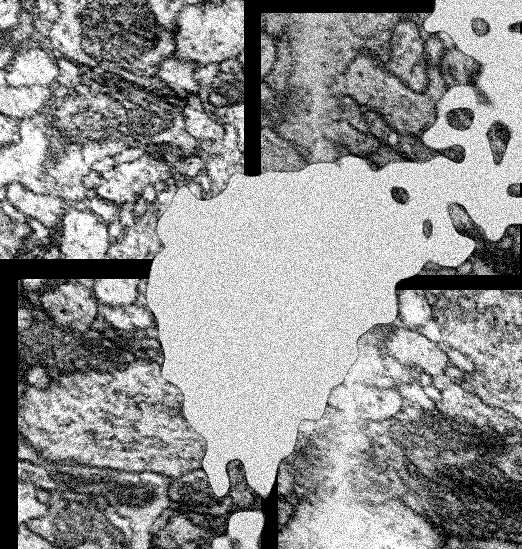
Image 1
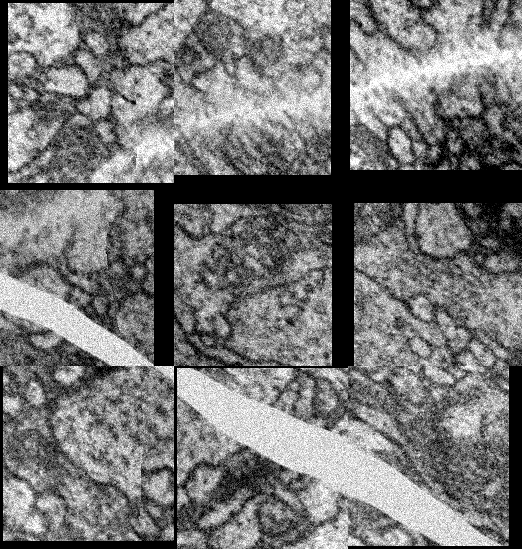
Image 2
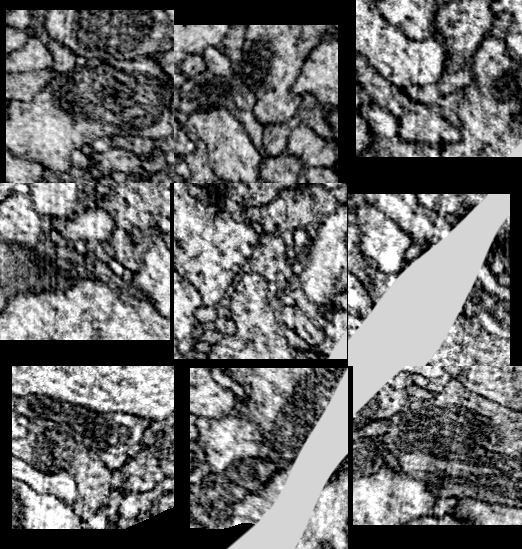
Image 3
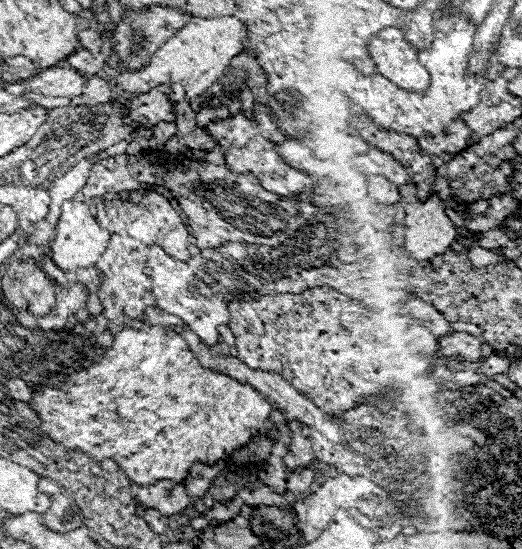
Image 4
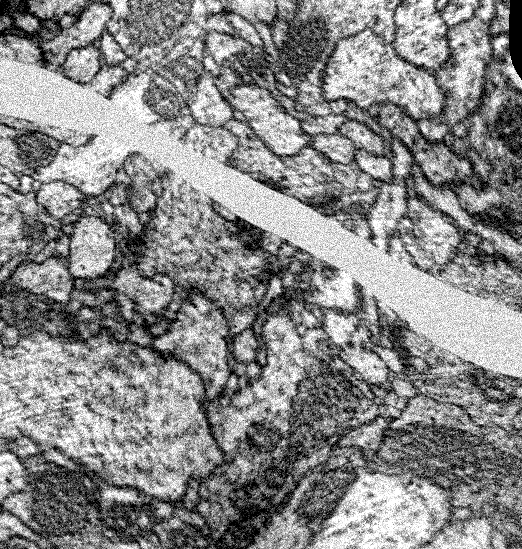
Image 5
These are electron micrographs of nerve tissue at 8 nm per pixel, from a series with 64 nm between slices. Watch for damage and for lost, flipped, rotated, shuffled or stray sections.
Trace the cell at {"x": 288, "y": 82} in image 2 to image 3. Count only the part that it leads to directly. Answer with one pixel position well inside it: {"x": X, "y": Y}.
{"x": 275, "y": 139}

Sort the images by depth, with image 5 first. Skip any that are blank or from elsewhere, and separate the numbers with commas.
5, 3, 1, 4, 2

